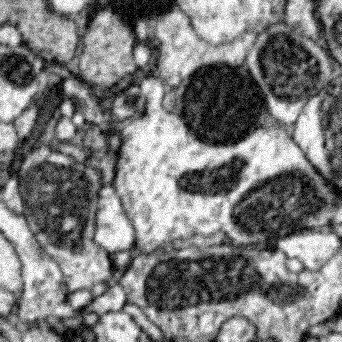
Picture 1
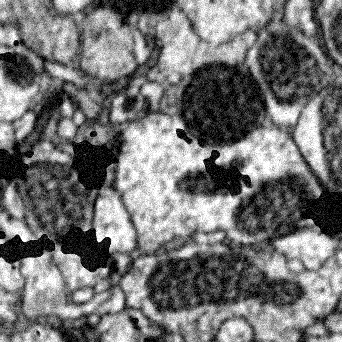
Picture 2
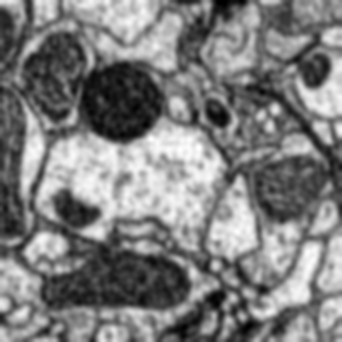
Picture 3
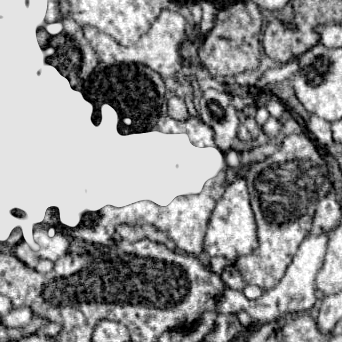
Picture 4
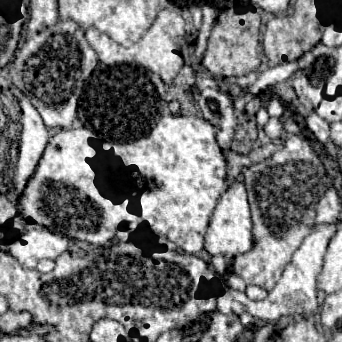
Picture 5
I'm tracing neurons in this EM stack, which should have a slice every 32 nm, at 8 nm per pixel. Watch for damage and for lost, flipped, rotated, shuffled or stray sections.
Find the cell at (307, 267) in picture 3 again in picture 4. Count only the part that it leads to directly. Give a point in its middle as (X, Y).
(296, 294)

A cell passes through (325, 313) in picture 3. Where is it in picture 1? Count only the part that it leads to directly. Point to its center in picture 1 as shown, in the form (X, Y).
(2, 302)

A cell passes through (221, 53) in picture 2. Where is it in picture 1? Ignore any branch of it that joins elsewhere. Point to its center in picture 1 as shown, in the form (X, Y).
(179, 53)

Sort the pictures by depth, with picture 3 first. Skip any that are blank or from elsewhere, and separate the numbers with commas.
3, 4, 5, 2, 1

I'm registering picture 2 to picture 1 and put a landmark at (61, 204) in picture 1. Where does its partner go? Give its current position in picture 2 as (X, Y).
(61, 204)

